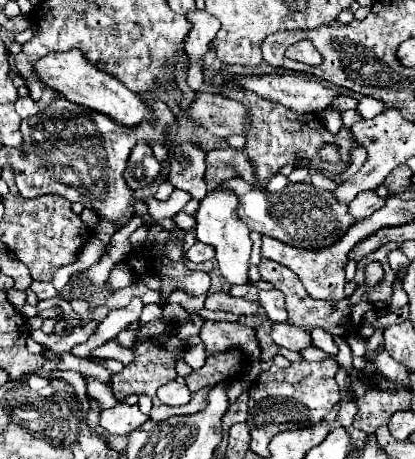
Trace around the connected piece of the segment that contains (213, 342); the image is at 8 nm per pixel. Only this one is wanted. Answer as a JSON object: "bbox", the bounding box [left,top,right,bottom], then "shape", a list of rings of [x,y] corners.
{"bbox":[201,320,261,360],"shape":[[[207,320],[201,328],[201,340],[207,348],[207,354],[223,352],[231,346],[241,346],[241,350],[245,350],[251,360],[259,360],[261,356],[254,329],[245,325]]]}

